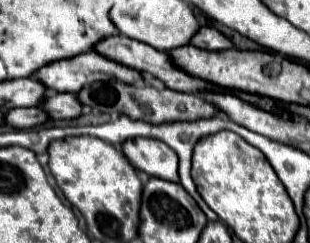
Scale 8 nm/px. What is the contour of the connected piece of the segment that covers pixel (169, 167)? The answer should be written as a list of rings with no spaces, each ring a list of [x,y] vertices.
[[[145,137],[129,139],[123,145],[123,153],[139,171],[145,171],[151,177],[161,177],[165,181],[179,183],[177,153],[169,149],[169,145],[165,145],[163,141]]]

